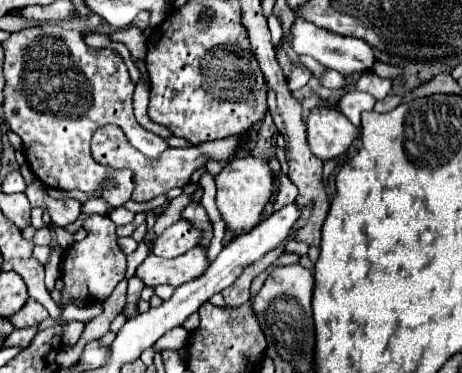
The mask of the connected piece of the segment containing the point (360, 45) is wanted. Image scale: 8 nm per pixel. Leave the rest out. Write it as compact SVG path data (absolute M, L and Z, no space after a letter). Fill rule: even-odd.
M304 19L294 21L294 25L290 29L290 47L298 55L310 55L316 61L320 61L324 67L332 67L342 75L348 75L352 71L364 71L364 69L370 71L374 65L374 51L364 39L334 35L332 31L324 31L320 27L314 27L312 23L308 23Z

